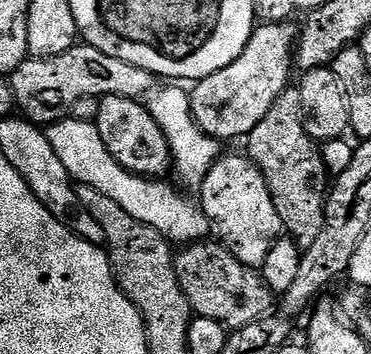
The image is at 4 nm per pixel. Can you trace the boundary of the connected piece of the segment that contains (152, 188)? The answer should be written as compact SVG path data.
M62 123L50 125L46 129L46 136L76 185L93 186L93 190L106 194L117 202L117 206L121 206L121 210L125 210L125 214L133 214L137 222L153 226L153 230L160 232L172 245L198 244L210 235L211 223L196 201L194 204L189 197L182 196L173 185L163 184L167 182L162 179L134 176L125 170L115 161L113 154L105 150L105 142L101 142L99 132L63 132L63 127Z

